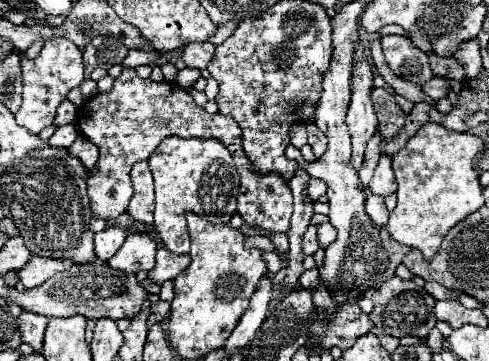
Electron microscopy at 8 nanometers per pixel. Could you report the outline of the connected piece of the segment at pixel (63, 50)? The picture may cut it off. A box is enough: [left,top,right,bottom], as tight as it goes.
[16,40,78,134]

